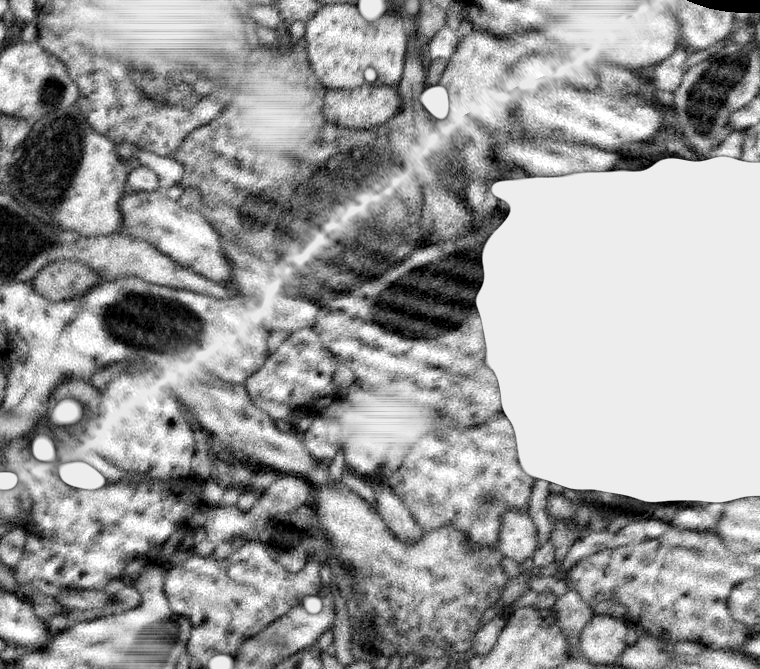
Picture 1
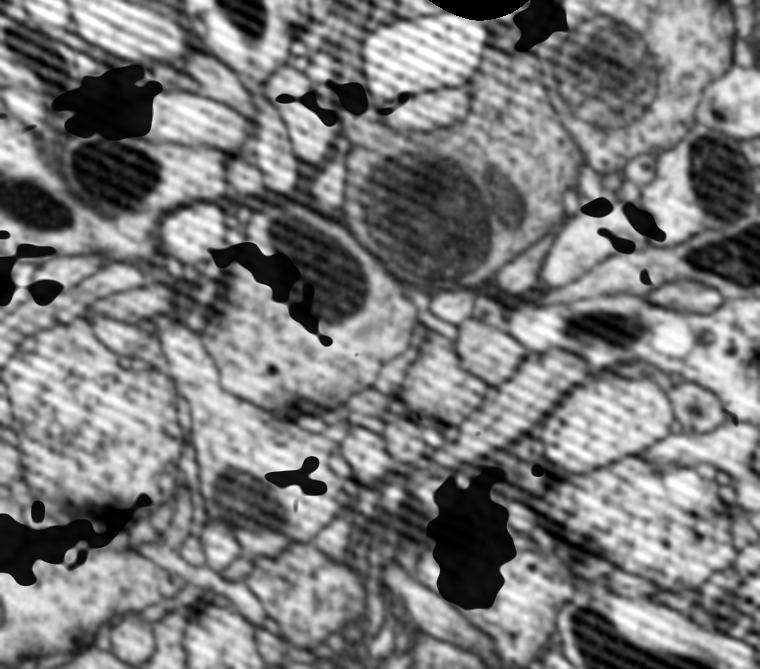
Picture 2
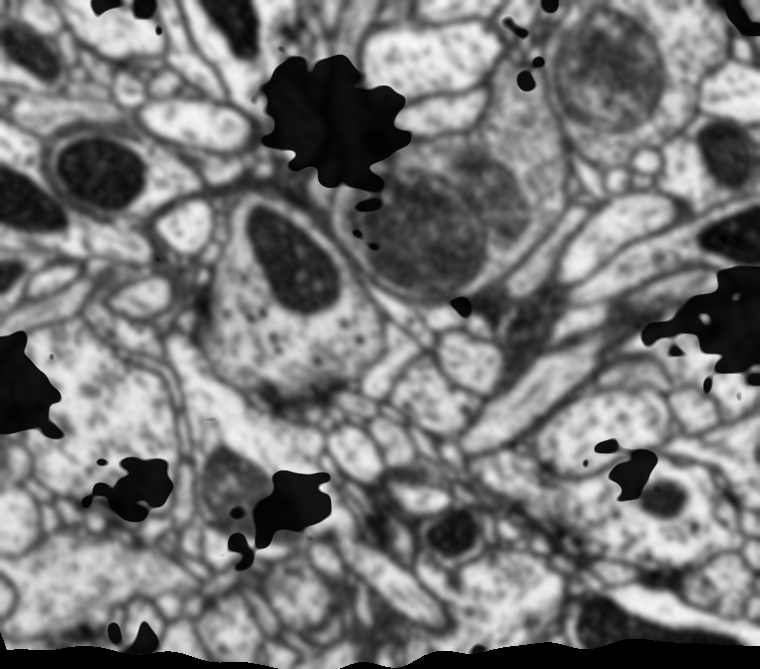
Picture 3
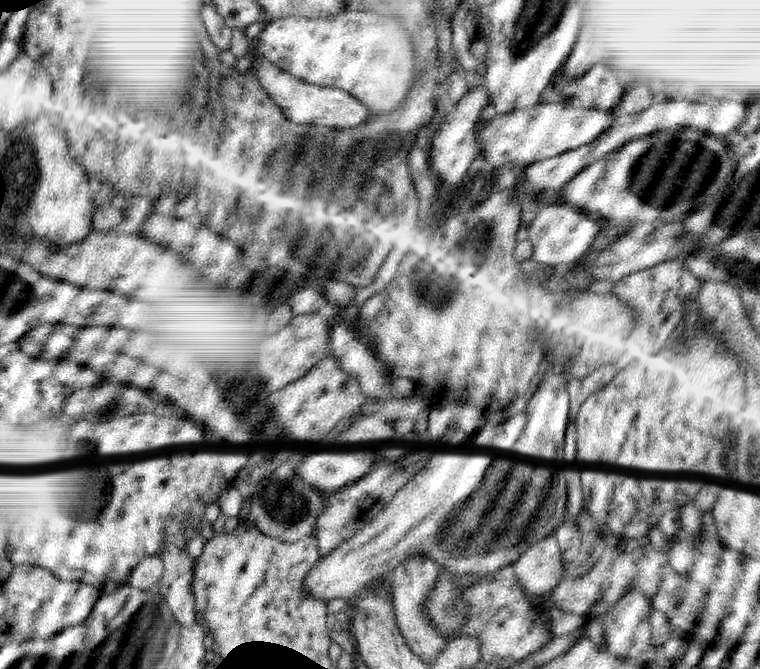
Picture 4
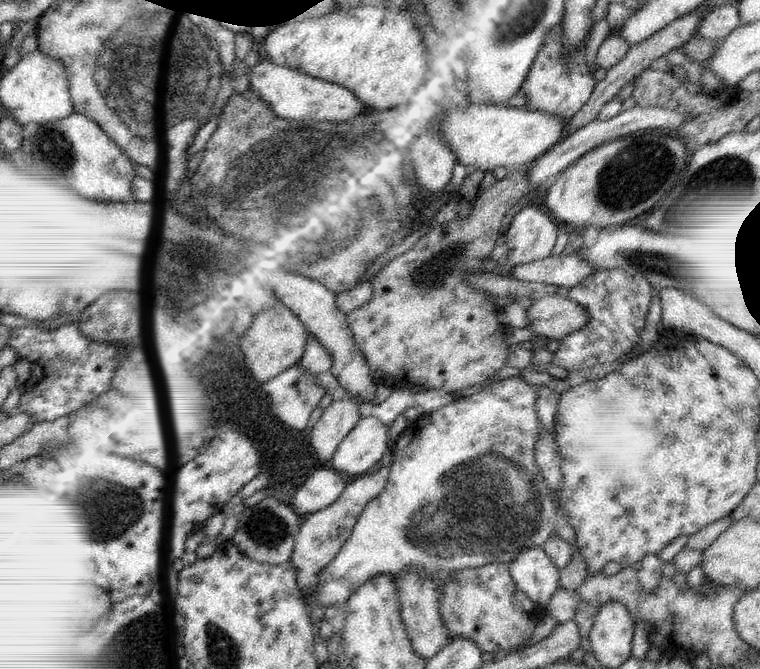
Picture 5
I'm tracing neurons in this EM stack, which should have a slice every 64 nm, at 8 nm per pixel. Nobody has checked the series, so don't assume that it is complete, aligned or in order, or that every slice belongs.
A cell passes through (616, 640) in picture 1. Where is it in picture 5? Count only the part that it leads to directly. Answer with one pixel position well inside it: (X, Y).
(611, 641)

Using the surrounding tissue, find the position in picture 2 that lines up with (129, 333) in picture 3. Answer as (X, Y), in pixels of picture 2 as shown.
(134, 340)

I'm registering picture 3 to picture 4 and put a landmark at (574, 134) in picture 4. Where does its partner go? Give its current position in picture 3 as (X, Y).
(189, 130)

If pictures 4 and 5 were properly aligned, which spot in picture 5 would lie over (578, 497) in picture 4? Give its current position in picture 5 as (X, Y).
(566, 514)

